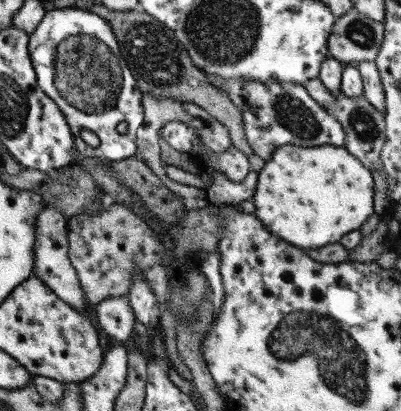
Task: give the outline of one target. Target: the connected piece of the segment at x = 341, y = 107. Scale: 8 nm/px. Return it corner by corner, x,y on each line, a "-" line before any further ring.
318,77
306,81
303,85
308,96
313,99
321,108
333,116
343,128
345,134
345,149
354,155
369,171
384,172
381,158
379,158
379,151
383,147
385,141
385,125
384,118
381,113
377,112
364,98
363,95
359,97
345,97
342,92
333,97
327,87
323,87

